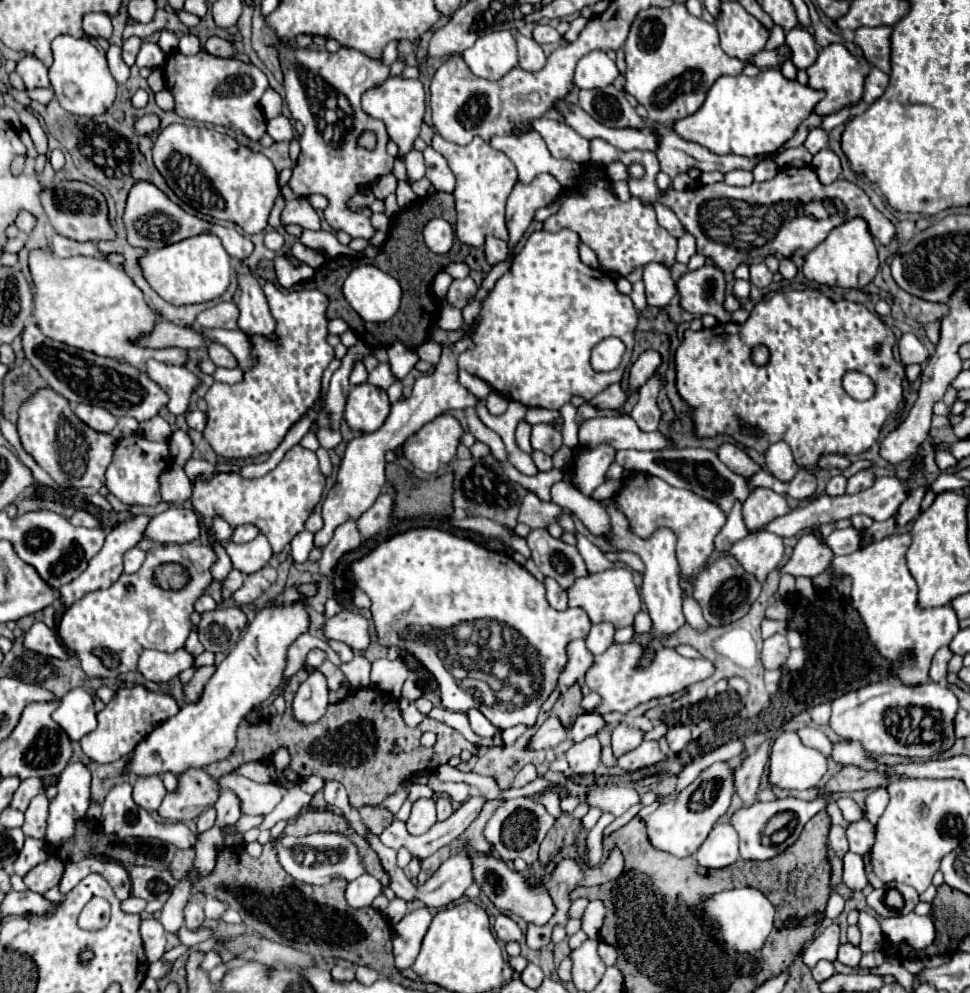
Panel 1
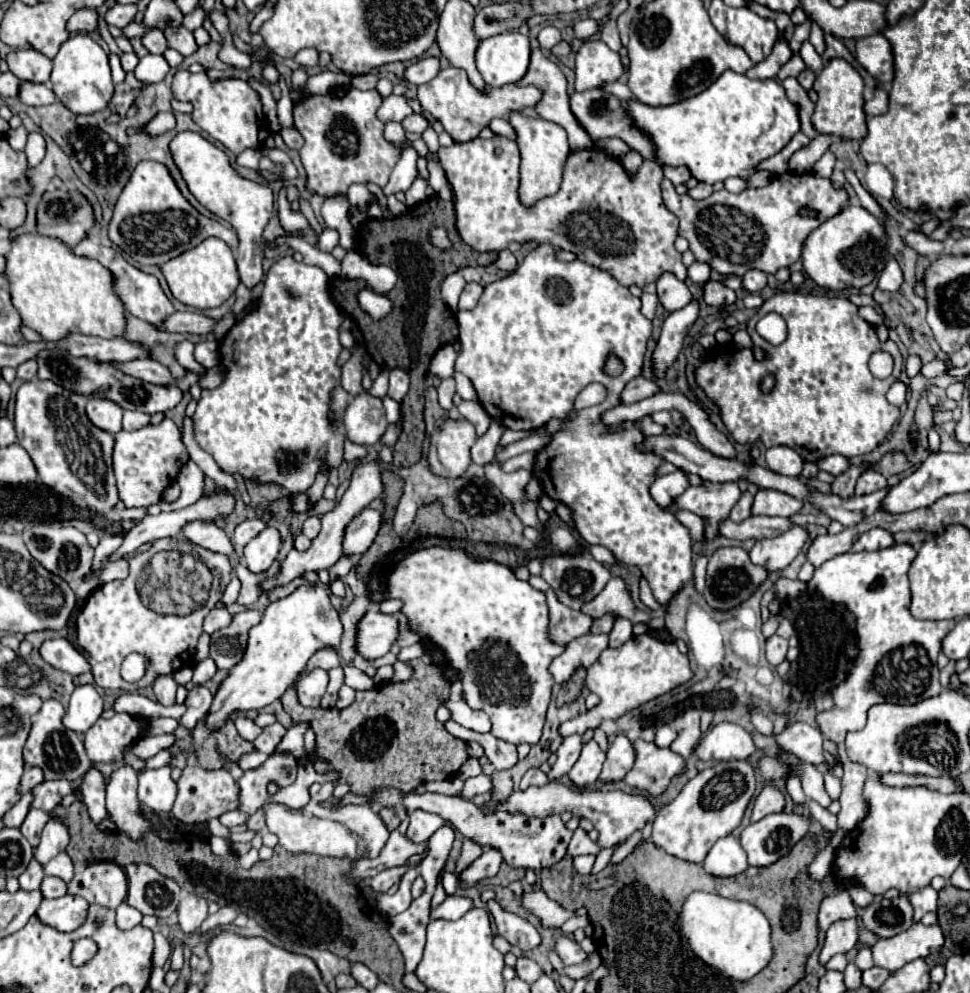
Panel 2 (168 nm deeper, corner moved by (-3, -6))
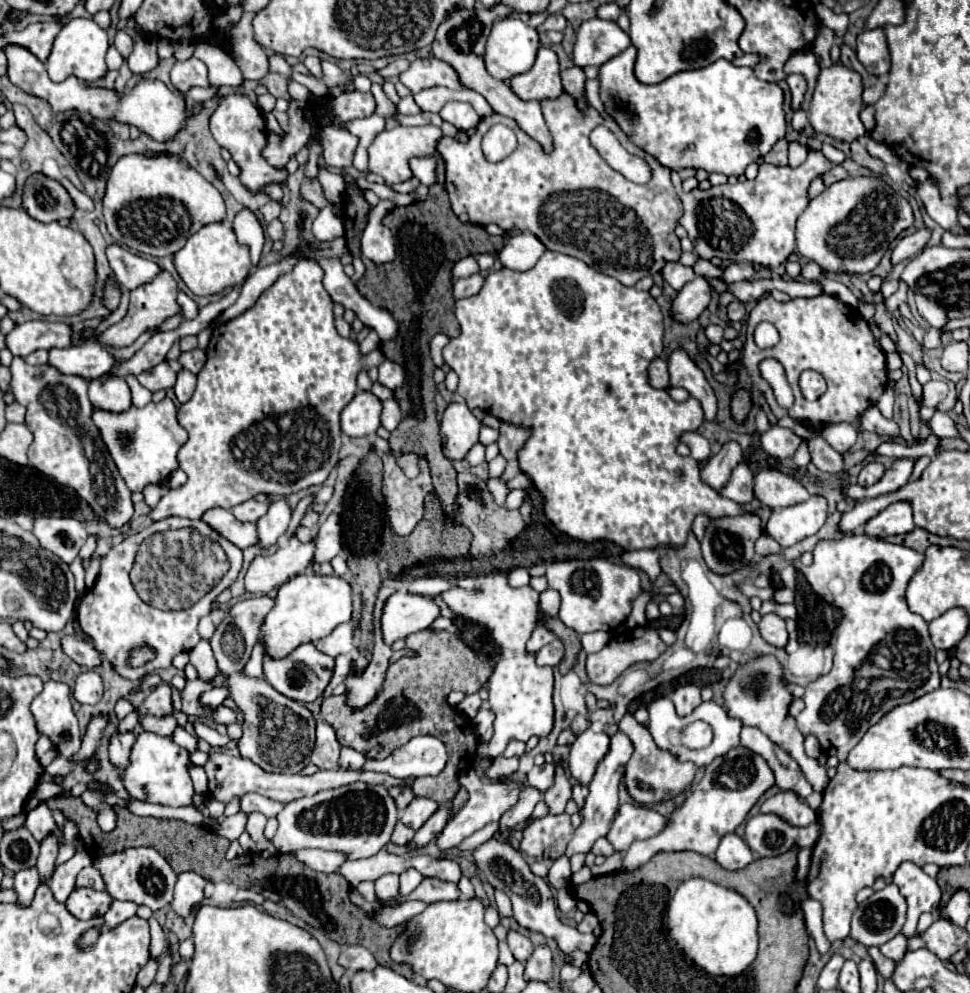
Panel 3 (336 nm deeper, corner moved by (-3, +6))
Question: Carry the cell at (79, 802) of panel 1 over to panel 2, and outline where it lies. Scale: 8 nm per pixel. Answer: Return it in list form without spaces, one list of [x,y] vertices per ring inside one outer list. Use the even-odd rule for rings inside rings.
[[[54,815],[50,817],[50,821],[46,823],[44,831],[42,831],[42,839],[40,845],[36,847],[34,857],[46,865],[52,857],[56,857],[60,851],[64,851],[70,843],[70,833],[68,833],[68,825],[64,823],[62,817]]]

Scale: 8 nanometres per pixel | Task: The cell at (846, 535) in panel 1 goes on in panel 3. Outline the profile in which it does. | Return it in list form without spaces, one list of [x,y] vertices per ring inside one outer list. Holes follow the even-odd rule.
[[[894,501],[878,515],[874,515],[866,525],[864,533],[870,537],[888,537],[888,535],[904,535],[914,531],[912,521],[912,505],[910,501]]]

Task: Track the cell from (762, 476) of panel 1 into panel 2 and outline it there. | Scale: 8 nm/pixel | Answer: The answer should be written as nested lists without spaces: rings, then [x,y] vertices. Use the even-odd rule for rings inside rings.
[[[708,483],[702,487],[688,487],[680,497],[674,499],[664,511],[678,513],[690,511],[704,521],[704,541],[714,541],[720,535],[720,523],[726,521],[730,509],[740,499],[742,491],[736,483]]]

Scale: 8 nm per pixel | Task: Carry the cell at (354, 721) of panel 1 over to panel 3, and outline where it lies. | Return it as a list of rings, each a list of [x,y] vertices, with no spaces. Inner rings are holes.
[[[428,627],[406,637],[406,647],[412,647],[418,653],[418,657],[402,657],[392,665],[392,669],[388,669],[384,689],[380,691],[380,697],[372,701],[372,705],[360,711],[352,711],[346,705],[346,695],[326,697],[322,703],[322,715],[336,729],[338,741],[342,745],[362,751],[372,759],[388,757],[396,747],[408,743],[412,737],[438,737],[446,745],[450,761],[444,773],[438,775],[438,791],[428,789],[426,793],[438,793],[438,803],[446,803],[452,801],[458,793],[458,775],[472,767],[472,761],[476,761],[478,747],[474,725],[468,719],[464,719],[454,707],[448,705],[448,695],[452,691],[478,691],[486,687],[488,677],[494,671],[494,661],[486,655],[478,655],[472,647],[468,647],[462,641],[462,637],[456,631],[438,631]]]

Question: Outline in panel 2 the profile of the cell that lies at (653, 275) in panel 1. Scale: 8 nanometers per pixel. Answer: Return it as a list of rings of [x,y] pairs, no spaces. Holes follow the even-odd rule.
[[[662,273],[656,281],[658,301],[666,311],[676,311],[692,301],[692,295],[684,281],[676,279],[672,273]]]

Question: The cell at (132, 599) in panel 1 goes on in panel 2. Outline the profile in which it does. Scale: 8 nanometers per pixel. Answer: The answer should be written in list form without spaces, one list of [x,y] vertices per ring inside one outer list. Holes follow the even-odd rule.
[[[172,537],[154,541],[150,549],[136,553],[134,557],[128,559],[130,561],[130,575],[124,581],[110,581],[110,583],[104,583],[100,589],[94,589],[92,595],[88,597],[84,609],[78,613],[78,617],[76,617],[76,643],[80,645],[80,649],[84,649],[90,655],[88,661],[92,667],[94,681],[102,689],[136,691],[136,689],[150,685],[156,675],[172,673],[172,671],[186,667],[188,663],[194,661],[196,641],[198,641],[198,635],[202,633],[202,621],[214,609],[214,605],[222,599],[224,585],[232,577],[232,567],[230,567],[228,557],[220,555],[220,553],[212,553],[212,551],[202,549],[198,545],[192,545],[192,553],[196,557],[200,557],[200,561],[204,561],[204,565],[212,567],[214,581],[212,581],[212,589],[210,589],[210,597],[208,597],[206,605],[192,611],[190,615],[158,615],[140,601],[140,595],[136,591],[136,579],[138,579],[142,567],[154,557],[154,553],[174,551],[174,549],[184,549],[184,547],[186,545],[182,541],[172,539]],[[130,653],[140,653],[148,659],[146,675],[136,683],[128,683],[120,677],[120,665],[122,665],[124,657]]]

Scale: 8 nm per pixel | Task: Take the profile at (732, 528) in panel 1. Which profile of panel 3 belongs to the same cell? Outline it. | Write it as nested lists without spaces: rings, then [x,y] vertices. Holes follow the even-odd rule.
[[[740,461],[732,469],[732,475],[730,475],[728,483],[724,485],[724,489],[720,489],[720,495],[736,501],[740,505],[752,501],[752,497],[754,497],[754,473],[748,467],[748,463]]]

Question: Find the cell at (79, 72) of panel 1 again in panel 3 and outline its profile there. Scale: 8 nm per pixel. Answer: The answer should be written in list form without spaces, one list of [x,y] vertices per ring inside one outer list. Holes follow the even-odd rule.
[[[72,19],[60,29],[60,33],[54,39],[52,53],[46,59],[48,75],[52,77],[52,81],[64,81],[64,77],[76,75],[82,81],[92,83],[108,71],[104,61],[106,51],[108,51],[108,35],[102,27],[98,27],[92,19]]]

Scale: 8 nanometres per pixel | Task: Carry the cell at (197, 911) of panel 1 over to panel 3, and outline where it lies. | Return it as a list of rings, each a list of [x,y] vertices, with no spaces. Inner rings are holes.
[[[180,873],[178,875],[178,881],[176,881],[176,887],[174,887],[174,899],[172,899],[172,909],[178,913],[178,915],[188,915],[194,905],[202,903],[204,899],[204,883],[206,879],[200,877],[198,873]]]

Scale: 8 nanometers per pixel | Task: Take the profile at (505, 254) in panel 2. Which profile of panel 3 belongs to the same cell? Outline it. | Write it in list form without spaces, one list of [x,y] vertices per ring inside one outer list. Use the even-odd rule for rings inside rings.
[[[518,233],[508,237],[506,245],[498,253],[498,259],[504,267],[512,271],[528,271],[544,253],[544,245],[532,233]]]

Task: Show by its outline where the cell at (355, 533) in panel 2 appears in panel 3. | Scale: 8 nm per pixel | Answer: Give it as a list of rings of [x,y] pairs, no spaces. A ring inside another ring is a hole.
[[[338,513],[328,515],[328,519],[324,523],[318,525],[316,537],[316,551],[314,551],[314,563],[326,563],[332,561],[332,557],[336,557],[342,549],[342,541],[340,541],[340,519]]]

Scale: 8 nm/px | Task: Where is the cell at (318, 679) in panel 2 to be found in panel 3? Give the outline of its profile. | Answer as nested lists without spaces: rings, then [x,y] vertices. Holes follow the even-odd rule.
[[[304,643],[304,645],[296,647],[292,653],[288,653],[284,659],[272,659],[270,655],[264,655],[262,667],[264,667],[266,681],[278,693],[282,693],[284,697],[294,699],[294,701],[310,703],[310,701],[316,701],[318,697],[322,697],[326,685],[330,683],[330,677],[334,671],[334,657],[318,651],[314,643]]]

